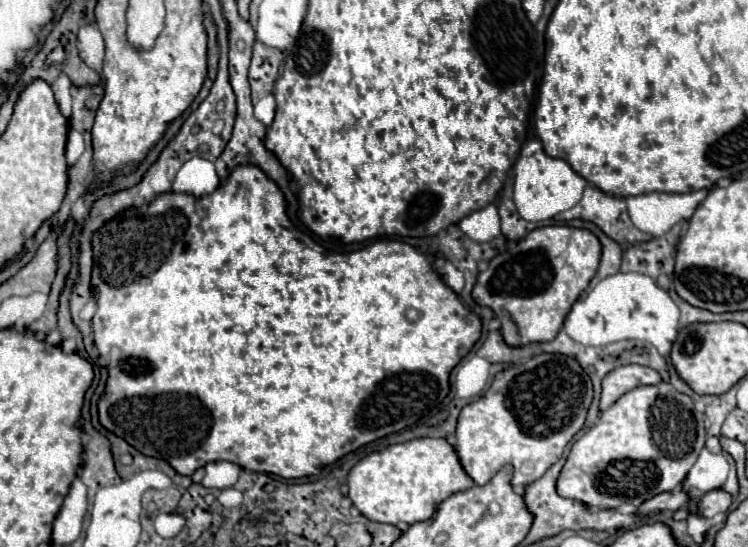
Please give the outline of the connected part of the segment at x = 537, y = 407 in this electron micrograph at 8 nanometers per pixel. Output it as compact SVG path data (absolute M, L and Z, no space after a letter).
M540 354L524 364L514 364L496 374L486 394L462 408L456 426L456 454L464 472L474 484L484 486L500 468L514 466L512 486L528 486L544 476L544 472L562 456L566 444L584 426L586 410L592 402L592 382L584 370L564 354Z

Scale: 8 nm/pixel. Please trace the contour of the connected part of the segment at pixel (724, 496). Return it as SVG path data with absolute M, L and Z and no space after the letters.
M712 490L712 492L706 492L698 500L698 514L702 518L712 518L718 512L728 512L730 504L732 504L732 496L728 496L728 492L724 492L724 490Z

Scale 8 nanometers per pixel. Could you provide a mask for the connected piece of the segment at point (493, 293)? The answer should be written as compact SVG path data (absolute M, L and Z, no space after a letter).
M570 226L536 228L524 240L516 242L506 252L498 254L488 262L488 268L480 272L478 282L472 290L474 302L480 306L488 306L496 314L496 318L502 324L500 326L502 338L508 346L522 348L532 342L550 342L562 328L562 322L570 312L572 304L578 300L578 296L586 290L590 280L594 278L600 262L600 248L602 246L598 238L582 228L570 228Z

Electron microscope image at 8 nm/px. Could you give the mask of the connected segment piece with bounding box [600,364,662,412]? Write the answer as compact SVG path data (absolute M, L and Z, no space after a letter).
M628 364L614 368L602 380L602 394L600 394L600 410L604 412L612 402L616 402L624 392L646 386L646 384L660 384L660 374L648 366Z

